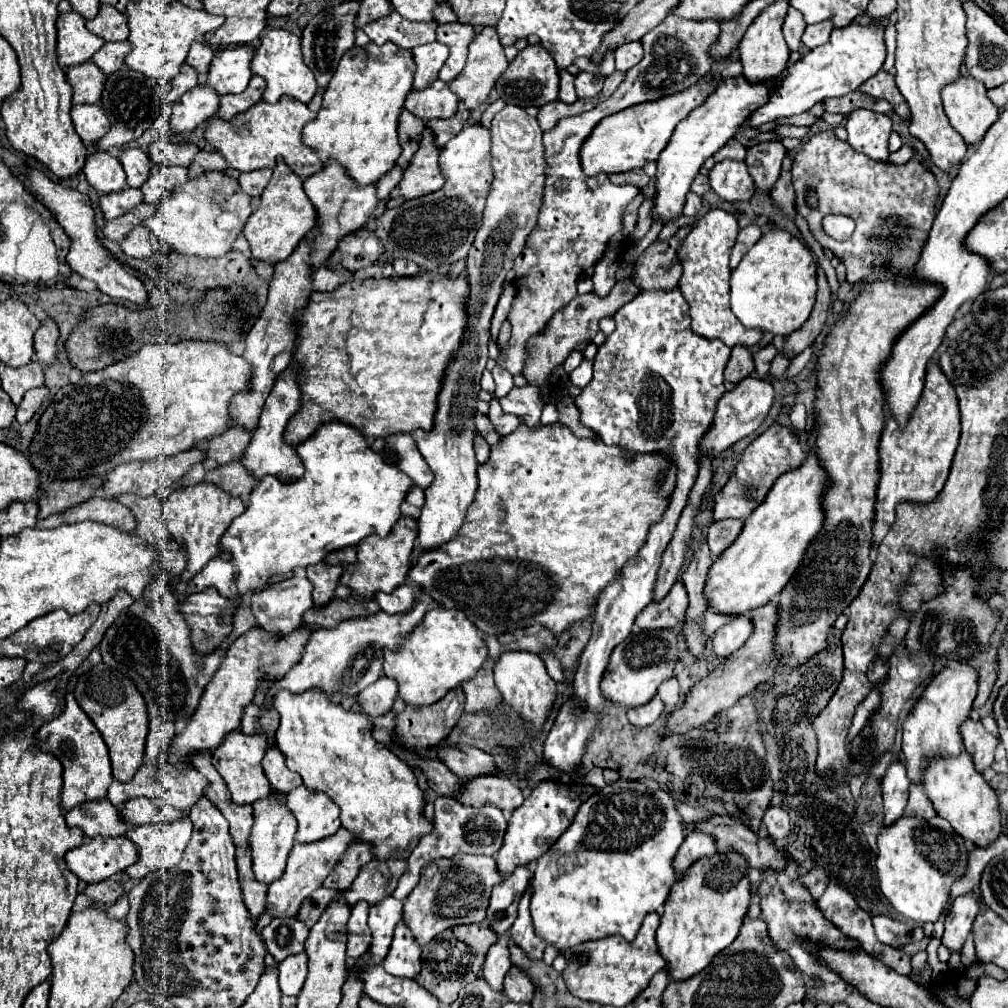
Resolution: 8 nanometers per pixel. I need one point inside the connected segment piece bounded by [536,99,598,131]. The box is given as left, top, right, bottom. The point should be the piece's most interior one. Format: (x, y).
(548, 115)

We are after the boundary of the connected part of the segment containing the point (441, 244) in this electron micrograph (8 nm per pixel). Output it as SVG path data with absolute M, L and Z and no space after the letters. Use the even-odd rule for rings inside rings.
M482 125L464 127L440 151L438 163L440 173L446 179L440 191L418 197L416 201L404 201L378 219L374 233L384 245L384 253L376 261L378 269L384 269L396 259L406 259L414 261L424 271L444 275L448 271L442 269L444 265L452 265L468 255L472 239L480 227L480 215L492 181L490 131Z

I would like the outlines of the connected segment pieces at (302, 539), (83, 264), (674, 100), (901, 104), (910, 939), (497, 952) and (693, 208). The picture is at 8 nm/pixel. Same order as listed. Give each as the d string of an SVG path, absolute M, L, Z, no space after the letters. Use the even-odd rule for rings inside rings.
M324 423L314 431L310 439L300 443L296 447L296 453L306 469L304 477L298 481L284 483L274 477L266 477L258 483L258 487L250 495L248 509L232 521L228 531L222 537L222 549L232 553L230 561L224 559L212 559L210 565L206 565L190 583L180 581L180 573L186 567L186 551L176 545L176 541L170 541L170 547L166 553L166 569L172 573L172 591L174 595L190 595L196 591L204 591L206 587L218 589L224 597L242 597L244 593L268 585L268 579L272 575L290 573L296 569L304 569L308 565L320 563L328 553L338 551L348 545L356 545L364 537L376 533L380 537L386 537L394 523L400 519L400 505L406 499L410 487L414 485L412 479L408 479L406 473L402 473L398 467L388 465L376 451L372 451L370 443L364 435L360 435L358 429L346 425L346 423Z
M28 171L26 177L32 183L32 191L42 197L44 205L54 213L56 221L64 227L66 235L70 237L70 253L68 253L66 261L72 267L72 271L76 271L84 279L94 281L98 285L98 289L110 297L126 299L134 305L144 305L148 301L148 291L146 291L144 283L138 277L130 275L118 261L114 261L110 257L110 253L104 249L104 245L98 241L94 209L90 205L90 199L86 195L78 193L76 189L68 189L68 187L62 187L60 183L52 183L42 171Z
M704 79L698 87L690 87L684 93L666 95L664 99L652 103L640 103L630 107L628 111L618 111L616 115L608 115L598 123L596 129L588 135L584 145L580 147L580 165L586 175L598 173L626 173L632 169L642 169L648 161L656 161L662 149L668 145L668 139L674 133L674 127L692 111L696 109L710 93L716 89L714 79Z
M878 71L872 79L868 79L868 83L864 83L864 87L860 87L860 91L866 95L872 95L876 99L886 99L894 107L896 115L900 115L902 119L910 119L908 103L902 99L902 93L898 91L898 87L894 83L892 73Z
M872 915L872 925L876 929L876 937L880 943L890 947L904 947L908 943L916 943L924 937L922 927L912 921L896 921L886 915Z
M500 939L496 945L490 947L490 951L486 955L482 977L494 991L502 991L502 981L504 981L504 975L508 969L510 969L508 939Z
M688 191L688 195L686 195L686 205L684 205L684 215L688 215L688 217L694 217L698 211L700 211L700 207L702 207L702 197L700 195L696 195L694 191Z

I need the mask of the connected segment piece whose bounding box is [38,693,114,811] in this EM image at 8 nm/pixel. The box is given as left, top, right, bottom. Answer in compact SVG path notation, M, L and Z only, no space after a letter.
M72 693L66 695L66 707L62 715L56 719L56 737L50 735L44 743L38 743L38 747L42 747L42 751L56 755L56 759L64 767L64 773L62 773L64 783L62 783L62 797L60 797L64 811L70 811L76 805L106 797L106 789L114 781L108 749L106 749L106 743L102 741L102 735L94 727L94 723L86 717L86 713L80 709Z

